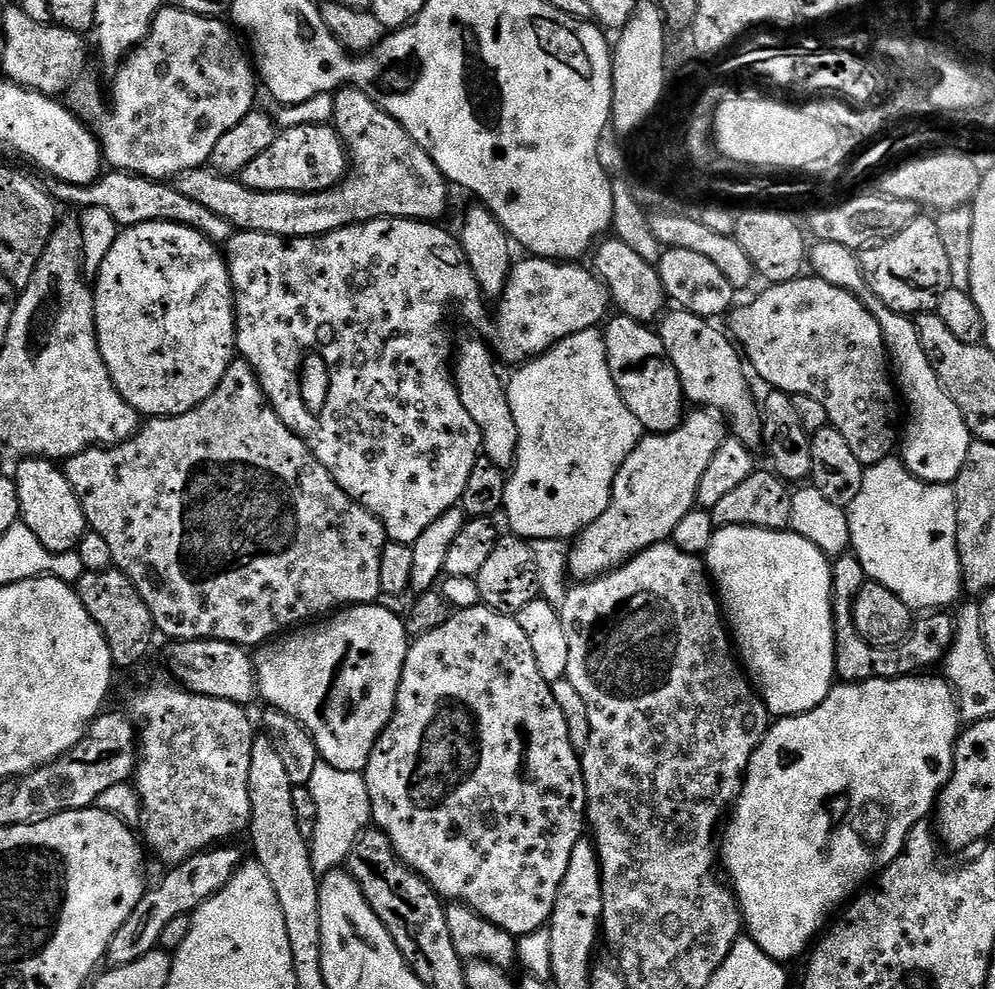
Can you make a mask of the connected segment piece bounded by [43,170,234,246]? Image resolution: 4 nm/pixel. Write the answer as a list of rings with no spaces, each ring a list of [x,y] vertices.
[[[108,170],[100,175],[94,183],[86,186],[67,184],[58,178],[48,176],[43,181],[43,186],[52,195],[57,205],[77,204],[77,209],[80,210],[101,208],[106,210],[106,214],[110,214],[110,218],[114,218],[114,222],[121,229],[142,226],[150,222],[170,222],[194,229],[217,246],[227,245],[229,238],[234,234],[233,226],[230,222],[226,222],[226,218],[222,218],[219,214],[206,210],[206,206],[201,206],[198,202],[186,198],[186,194],[182,194],[171,183],[163,180],[151,180],[133,172]]]

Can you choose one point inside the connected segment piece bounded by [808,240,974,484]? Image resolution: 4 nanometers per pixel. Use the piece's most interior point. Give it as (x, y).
(935, 446)

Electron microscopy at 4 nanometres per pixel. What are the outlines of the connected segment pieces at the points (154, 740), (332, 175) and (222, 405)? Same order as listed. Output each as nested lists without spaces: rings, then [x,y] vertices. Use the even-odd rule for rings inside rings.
[[[166,679],[156,680],[142,687],[130,700],[129,717],[138,729],[138,763],[134,773],[134,789],[140,798],[139,827],[144,828],[142,840],[147,851],[157,856],[164,866],[175,866],[183,860],[189,860],[197,852],[203,852],[213,846],[219,845],[227,836],[240,832],[249,827],[252,822],[252,807],[250,806],[250,750],[254,739],[252,720],[247,716],[245,709],[234,702],[226,702],[222,698],[210,698],[181,688],[175,681]]]
[[[303,124],[283,129],[270,150],[262,150],[239,179],[250,190],[259,192],[321,192],[344,179],[350,161],[335,127],[328,124]]]
[[[242,358],[233,360],[226,374],[222,374],[218,390],[214,390],[214,394],[210,394],[210,398],[206,398],[206,402],[194,410],[177,416],[149,419],[140,431],[120,444],[88,448],[63,461],[62,471],[86,514],[89,529],[106,538],[113,565],[124,572],[130,582],[134,582],[138,594],[142,594],[142,602],[150,606],[156,632],[172,636],[173,641],[221,640],[242,644],[252,650],[279,637],[285,630],[327,617],[345,606],[374,604],[381,599],[378,570],[382,567],[382,550],[386,543],[383,522],[348,497],[334,482],[326,466],[313,461],[312,451],[304,444],[301,436],[291,432],[286,422],[282,422],[282,418],[278,418],[276,411],[269,406],[256,372]],[[316,504],[320,504],[320,520],[292,520],[295,516],[314,515]]]

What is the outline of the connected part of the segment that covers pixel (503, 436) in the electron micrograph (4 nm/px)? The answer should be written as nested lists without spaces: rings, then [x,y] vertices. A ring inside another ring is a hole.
[[[468,340],[461,348],[459,345],[454,356],[456,389],[462,398],[462,406],[466,406],[470,418],[474,418],[478,430],[484,433],[483,455],[488,456],[499,468],[508,470],[516,462],[518,425],[514,423],[514,410],[510,410],[505,377],[500,377],[496,369],[497,357],[485,341],[484,344],[480,340]]]

